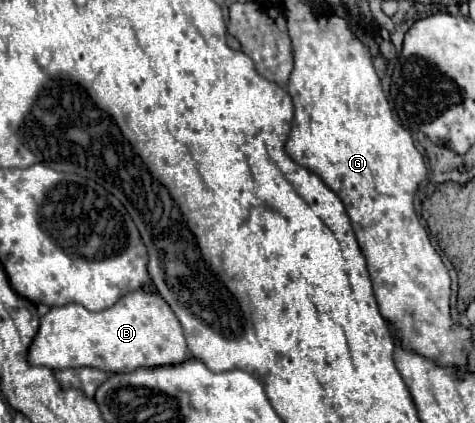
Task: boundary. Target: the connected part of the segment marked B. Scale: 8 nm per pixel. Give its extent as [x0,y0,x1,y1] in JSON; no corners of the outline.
[27,290,189,374]

